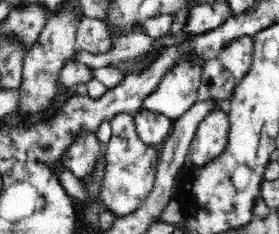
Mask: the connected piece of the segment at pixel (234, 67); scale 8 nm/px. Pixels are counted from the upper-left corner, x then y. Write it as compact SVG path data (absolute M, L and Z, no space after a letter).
M242 36L220 50L218 58L239 82L248 74L253 58L253 38Z

